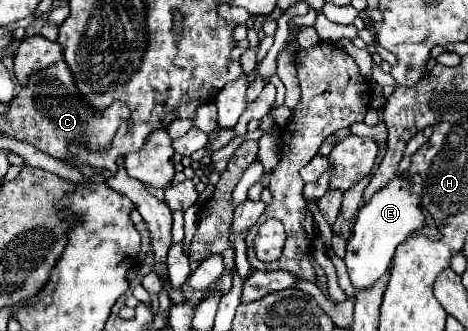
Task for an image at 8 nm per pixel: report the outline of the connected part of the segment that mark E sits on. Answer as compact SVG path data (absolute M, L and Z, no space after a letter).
M393 177L387 187L377 191L369 203L365 203L355 219L353 225L353 235L347 241L347 251L345 251L345 265L349 279L355 289L371 289L371 285L387 273L395 247L405 241L413 231L417 231L421 225L425 225L425 217L419 209L419 191L421 191L421 181L415 177L415 181L403 181L403 177Z

